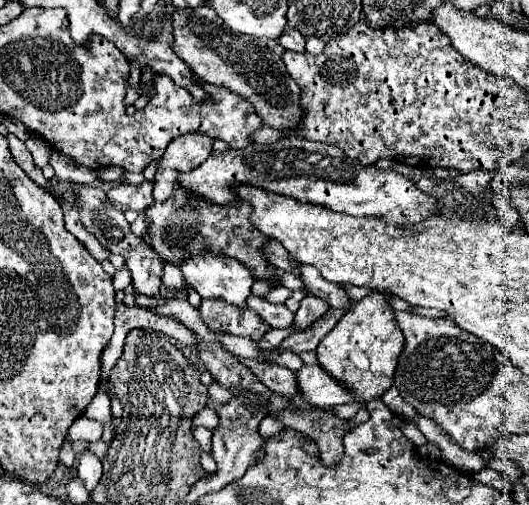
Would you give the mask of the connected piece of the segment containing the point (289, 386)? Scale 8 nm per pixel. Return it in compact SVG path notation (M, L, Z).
M241 359L241 361L245 365L249 365L251 371L257 375L257 379L263 381L277 395L281 395L289 401L301 395L301 393L297 393L297 379L295 379L295 373L291 369L279 367L279 365L265 367L265 363L259 363L259 361L253 361L253 359Z

